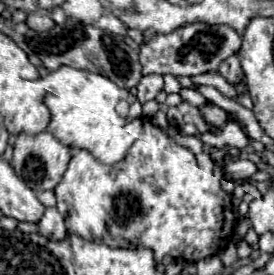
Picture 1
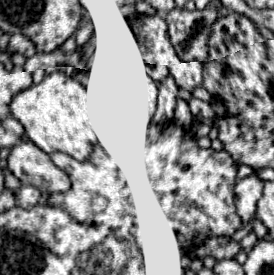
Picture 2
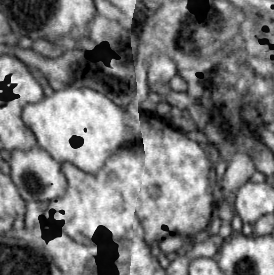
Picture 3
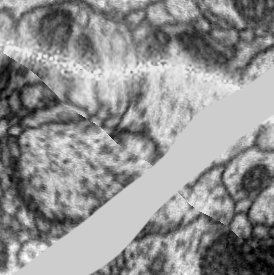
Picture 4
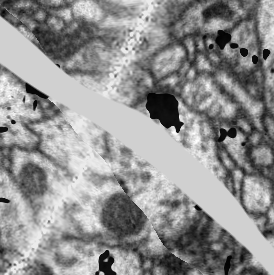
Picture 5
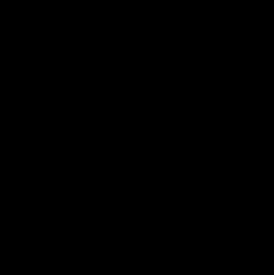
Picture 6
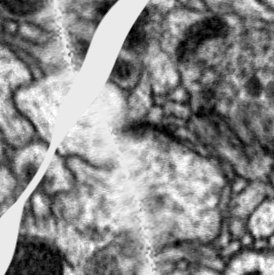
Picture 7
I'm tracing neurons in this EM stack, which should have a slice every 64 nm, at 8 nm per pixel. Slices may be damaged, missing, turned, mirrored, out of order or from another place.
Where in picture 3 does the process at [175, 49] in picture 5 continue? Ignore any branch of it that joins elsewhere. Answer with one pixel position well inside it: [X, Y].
[161, 70]

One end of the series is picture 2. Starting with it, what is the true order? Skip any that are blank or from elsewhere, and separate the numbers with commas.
2, 7, 3, 4, 1, 5

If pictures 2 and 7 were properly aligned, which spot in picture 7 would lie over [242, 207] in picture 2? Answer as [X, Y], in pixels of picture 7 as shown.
[231, 219]

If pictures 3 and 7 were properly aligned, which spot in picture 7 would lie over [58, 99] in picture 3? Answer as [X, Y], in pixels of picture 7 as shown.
[49, 84]

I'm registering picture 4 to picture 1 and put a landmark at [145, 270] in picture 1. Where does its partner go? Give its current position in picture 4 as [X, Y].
[132, 265]

